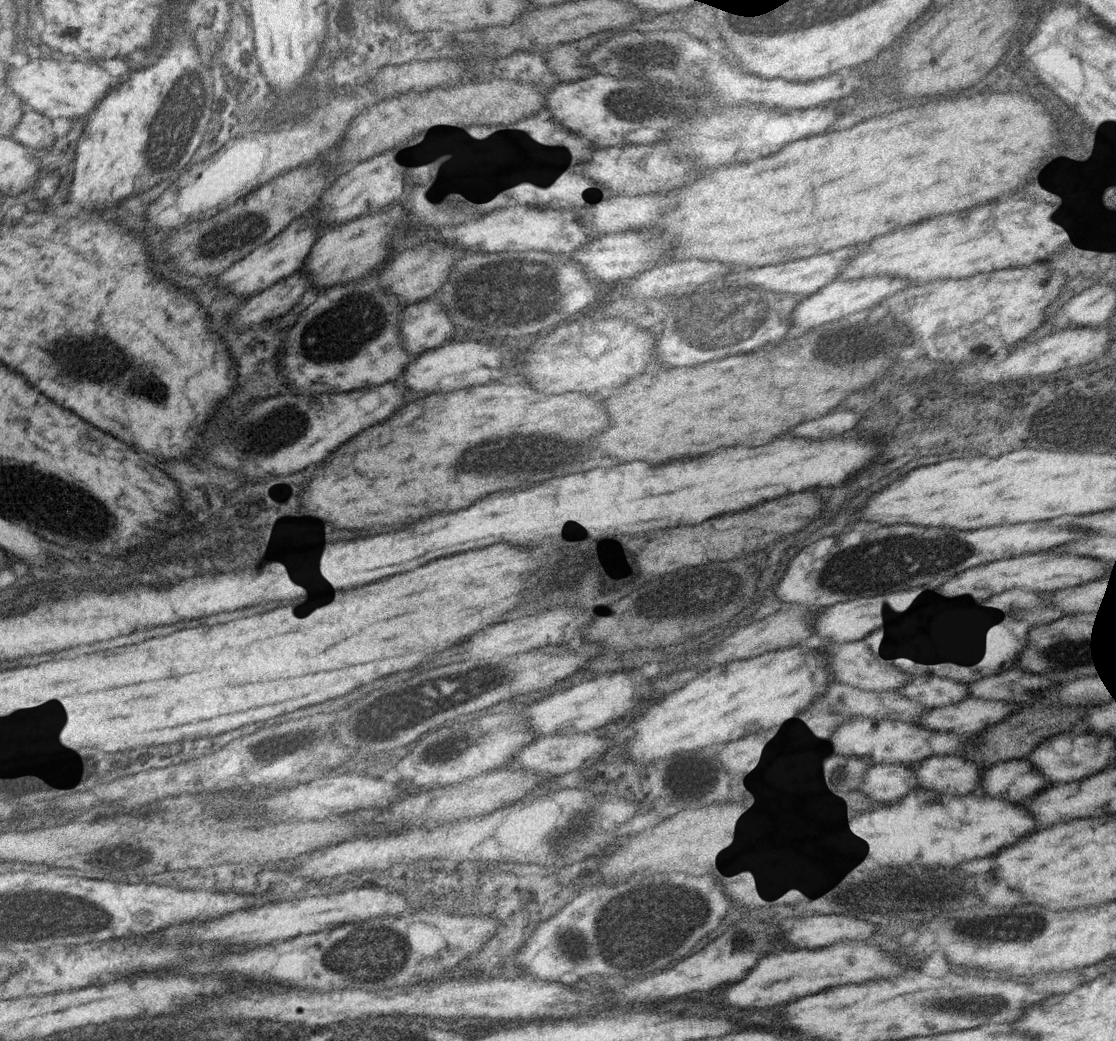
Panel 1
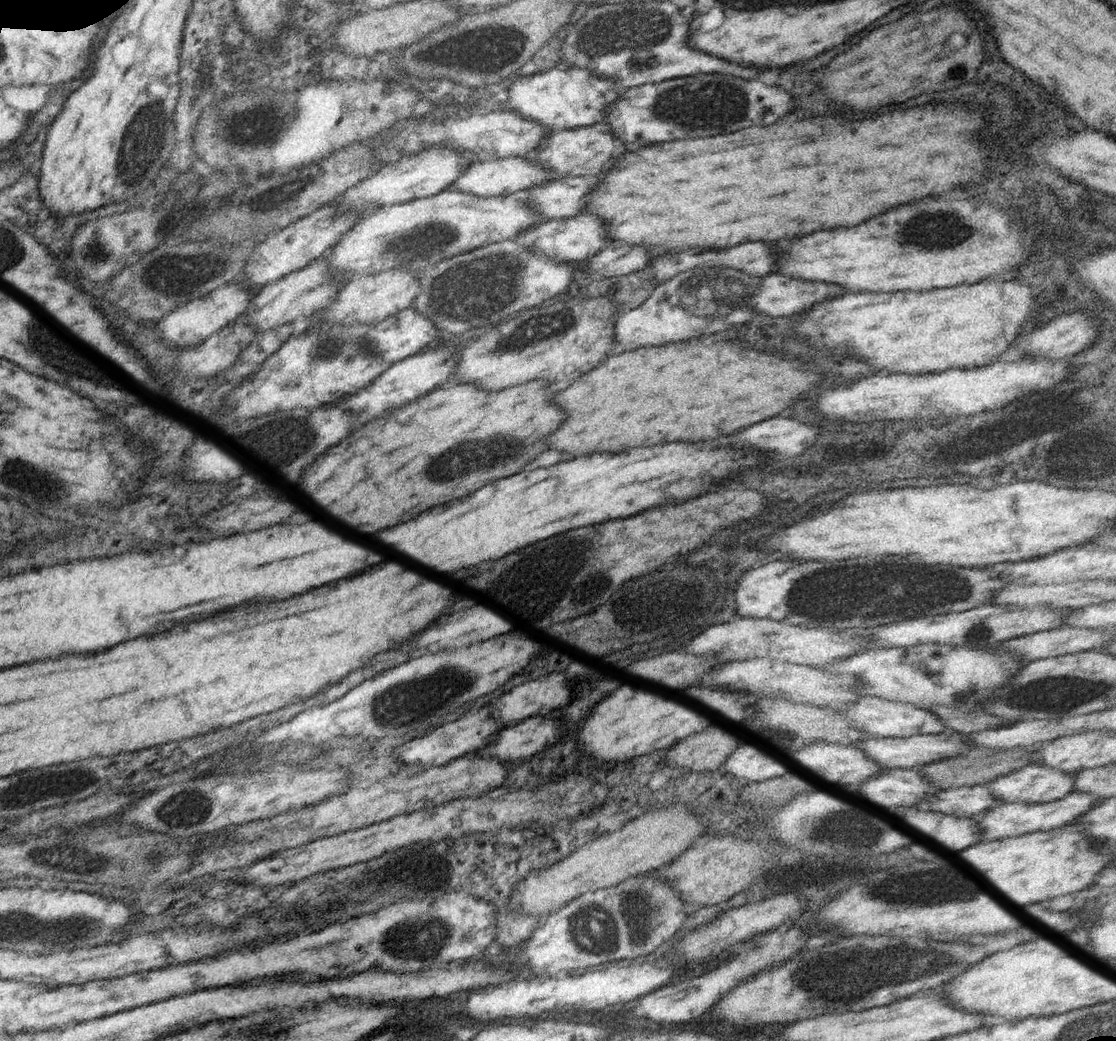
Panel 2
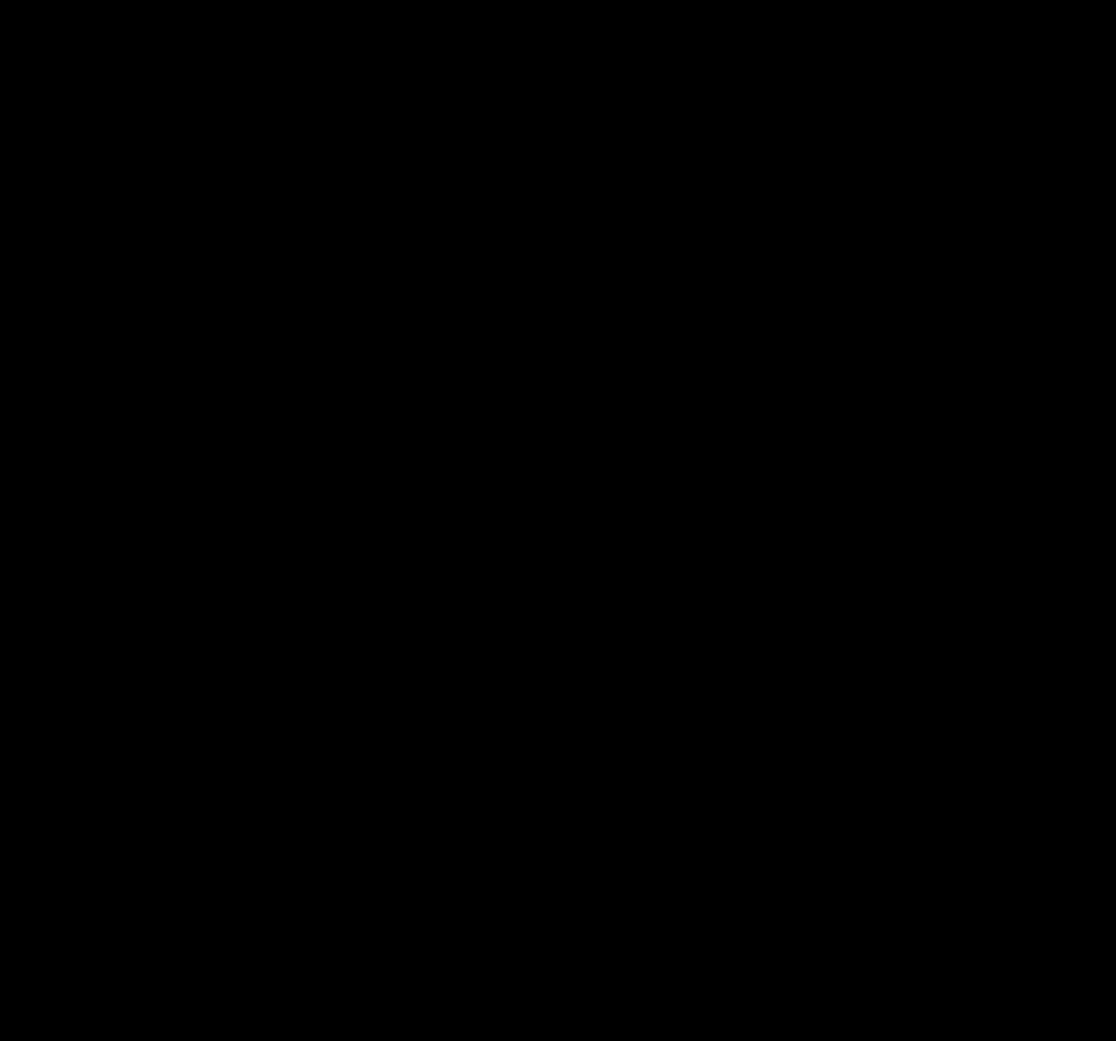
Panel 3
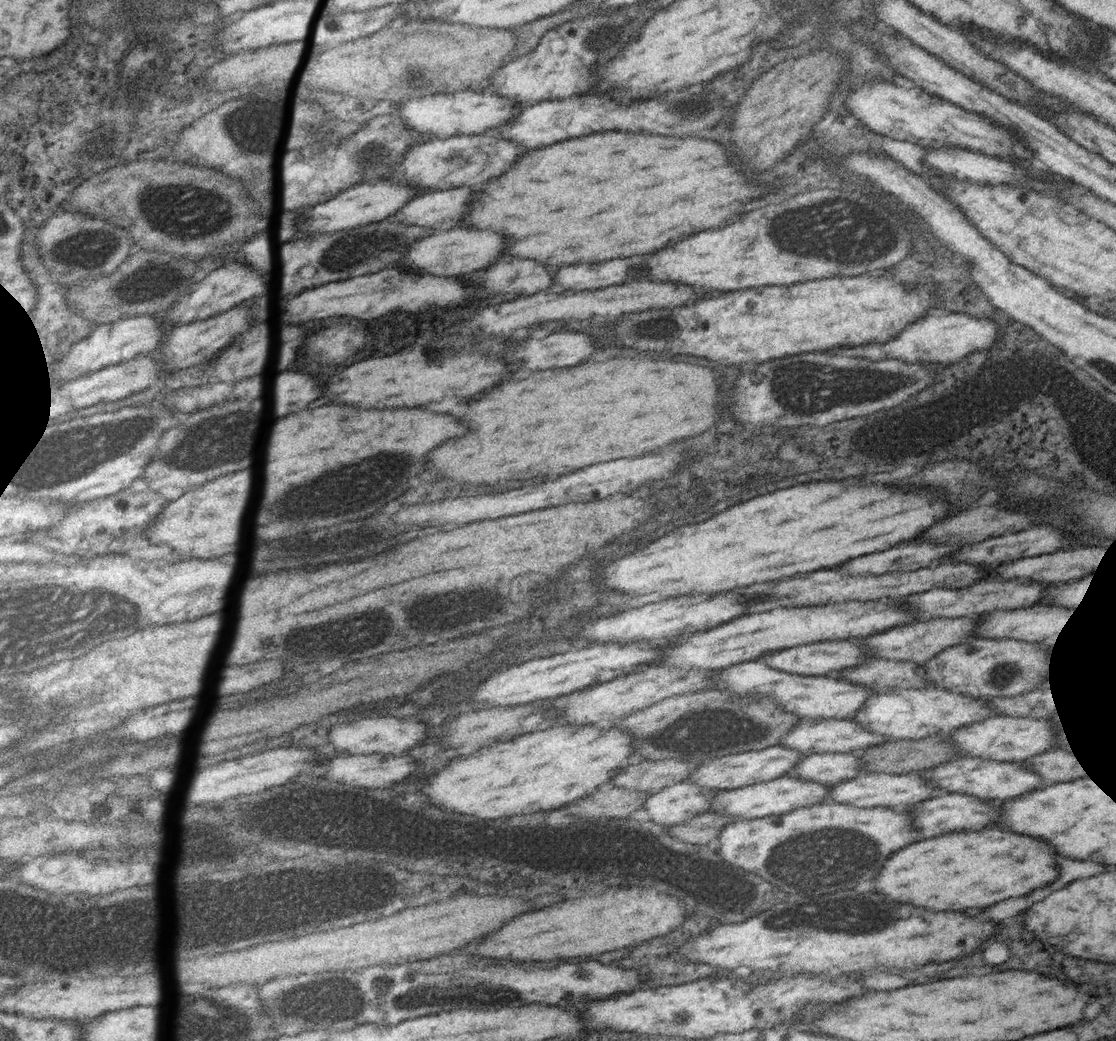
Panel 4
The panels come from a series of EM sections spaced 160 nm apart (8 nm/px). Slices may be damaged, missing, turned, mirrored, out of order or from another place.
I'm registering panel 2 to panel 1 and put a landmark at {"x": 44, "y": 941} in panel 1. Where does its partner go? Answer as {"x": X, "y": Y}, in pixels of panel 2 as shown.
{"x": 58, "y": 958}

